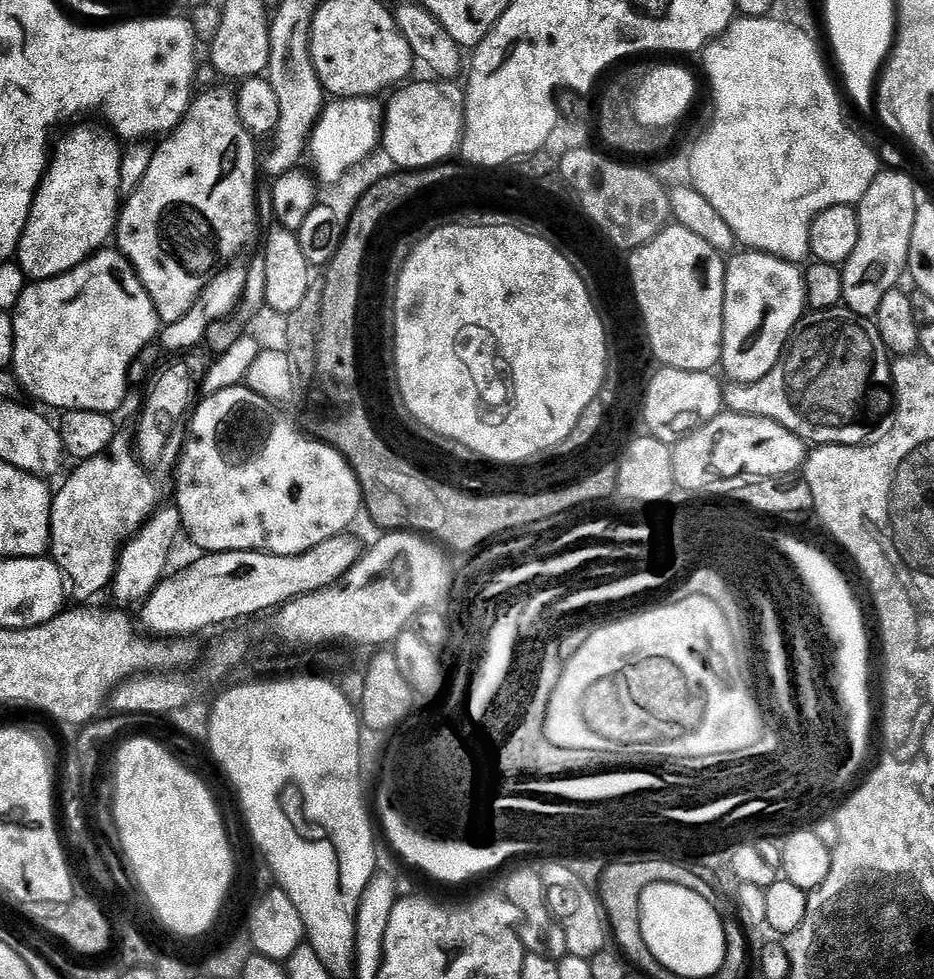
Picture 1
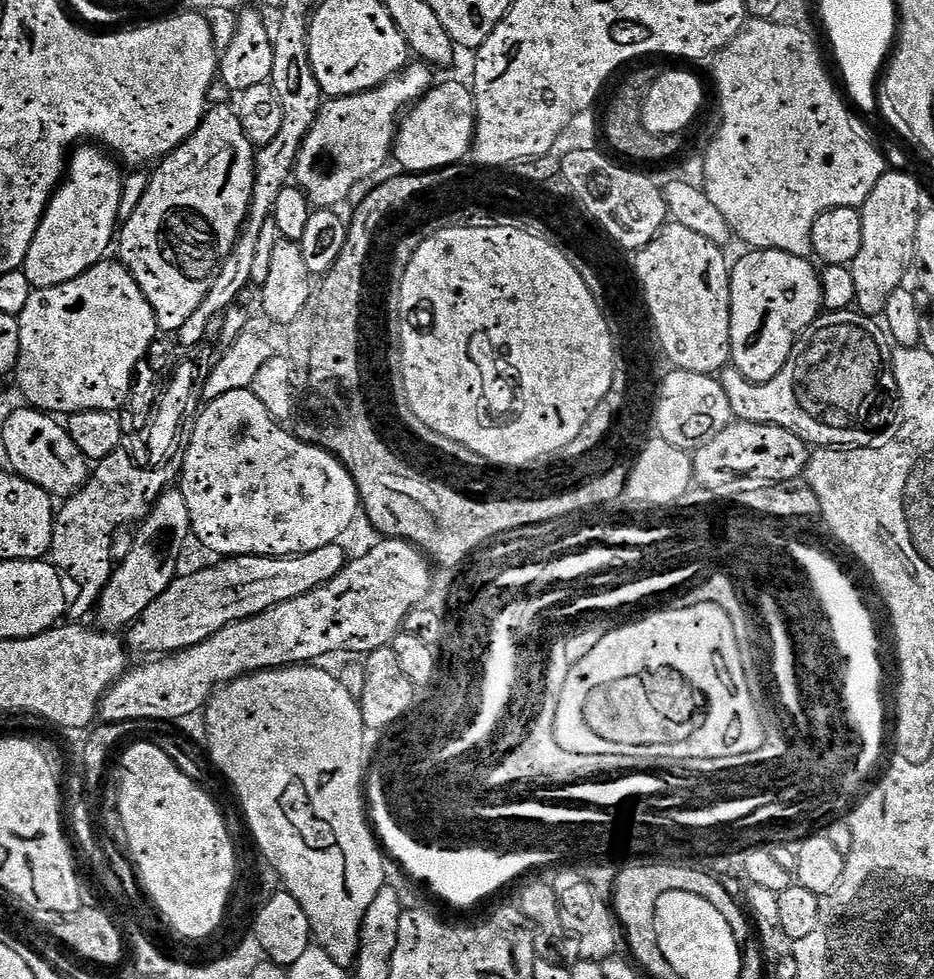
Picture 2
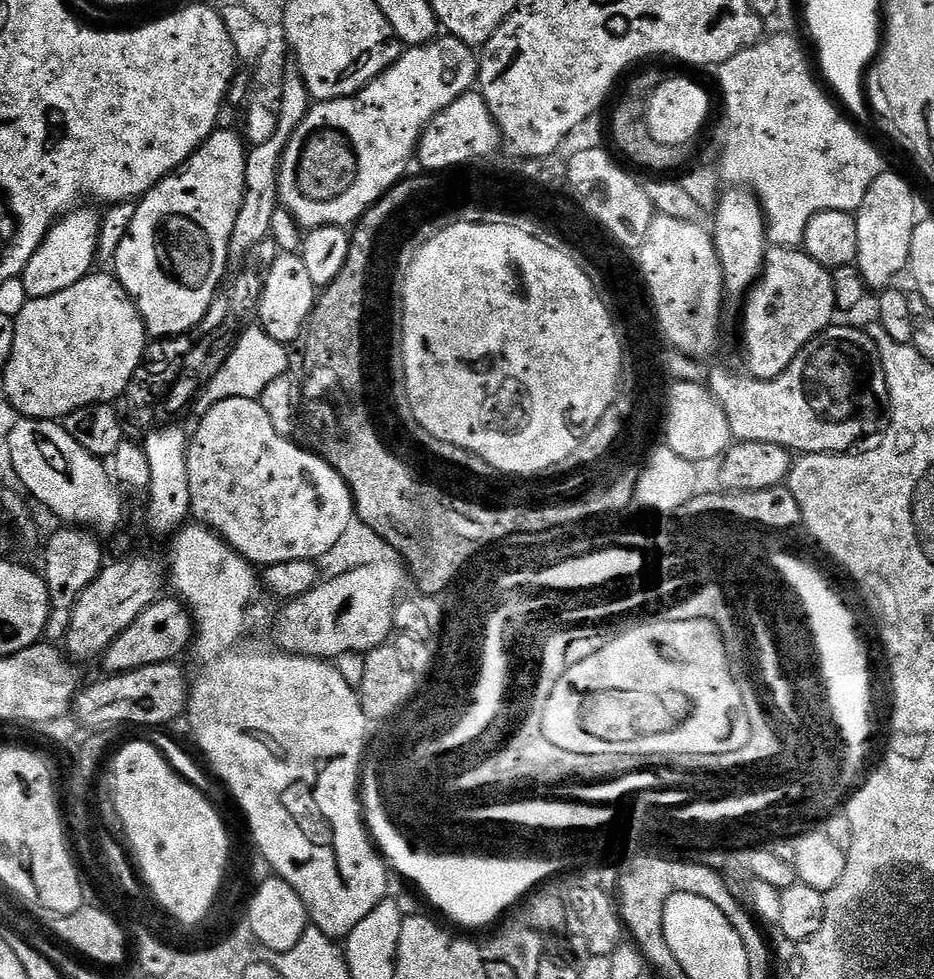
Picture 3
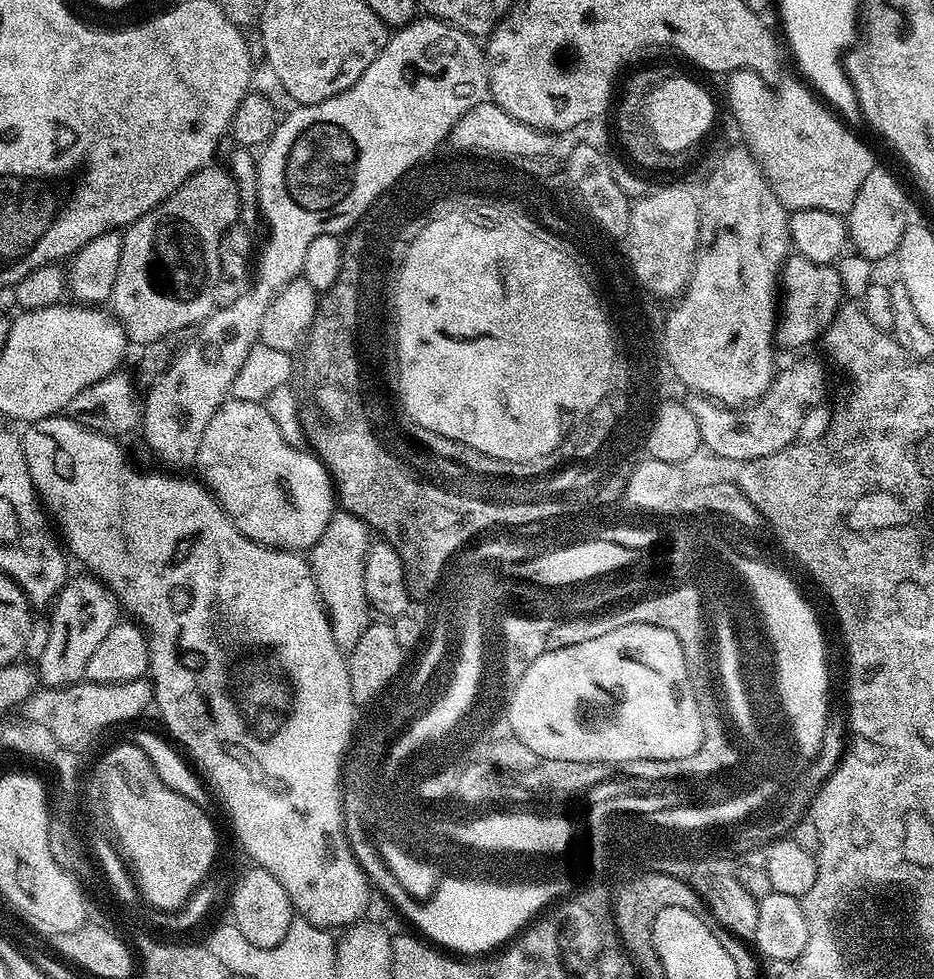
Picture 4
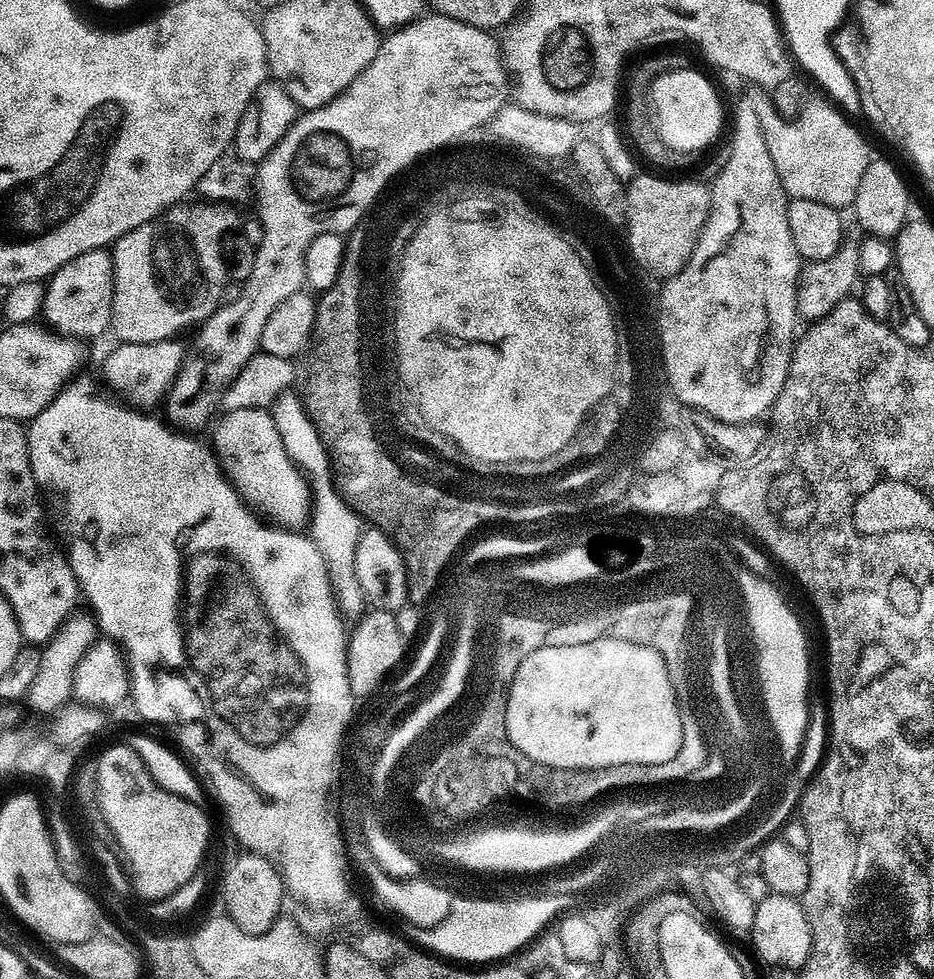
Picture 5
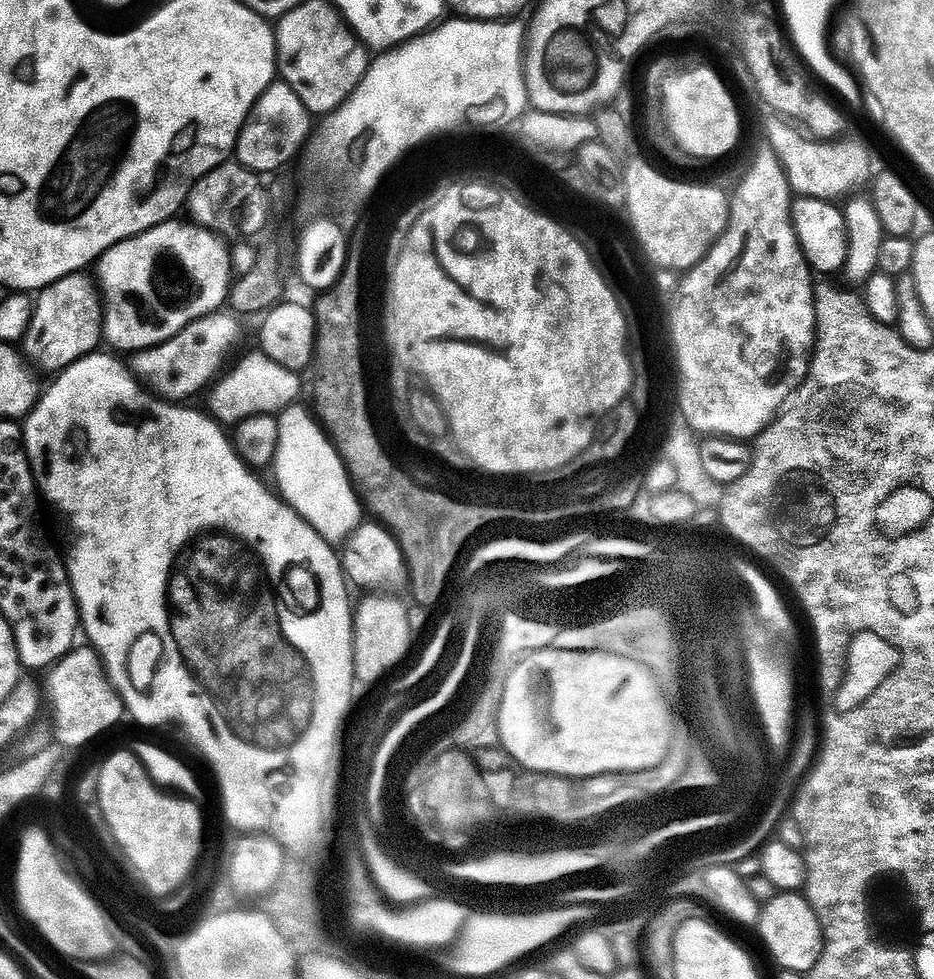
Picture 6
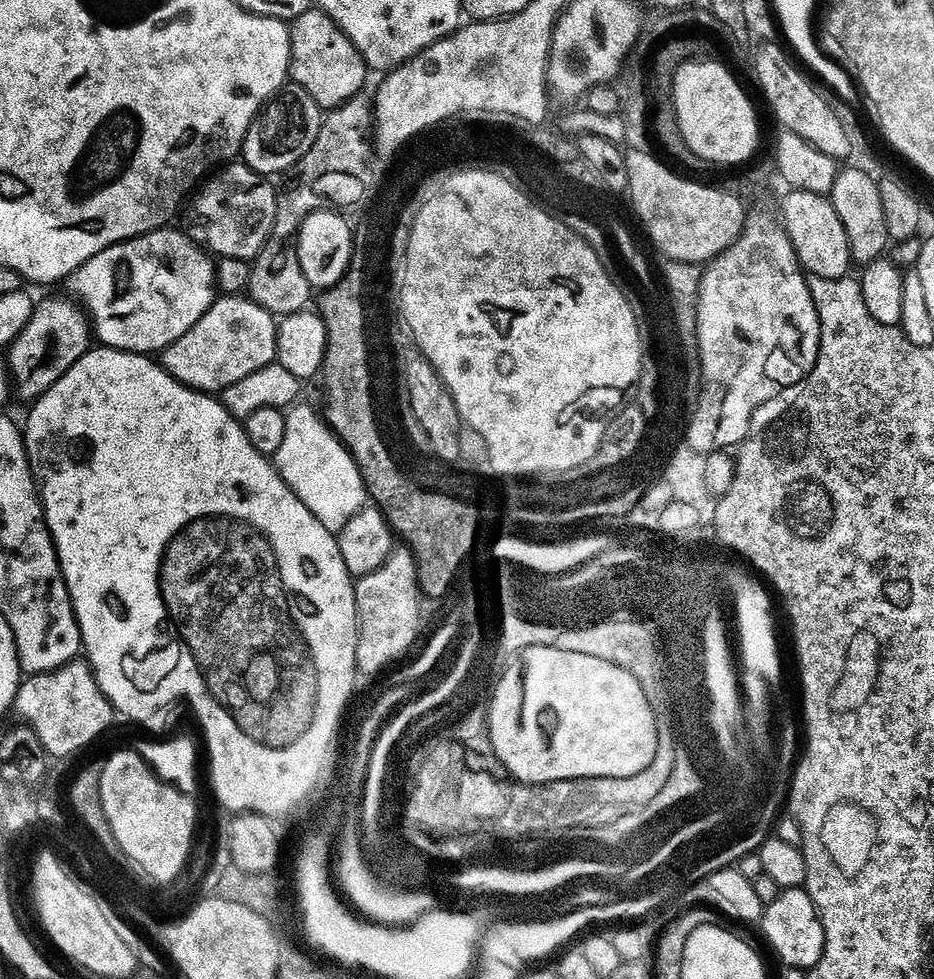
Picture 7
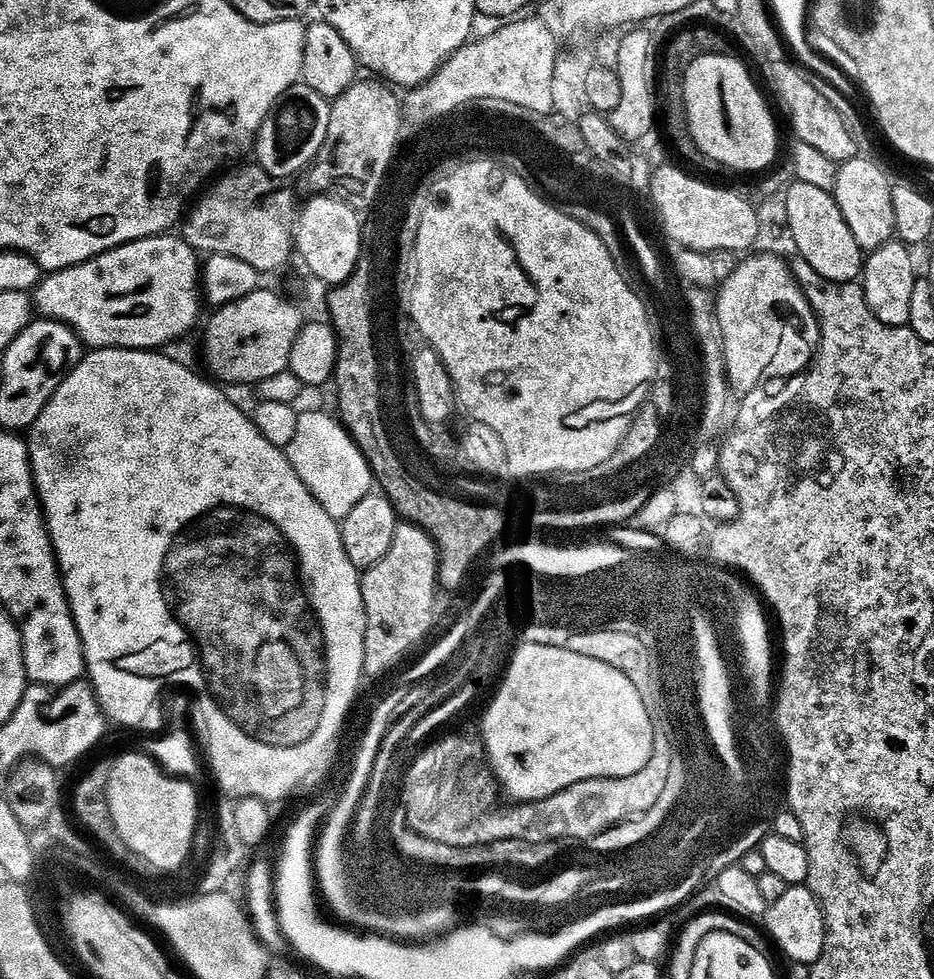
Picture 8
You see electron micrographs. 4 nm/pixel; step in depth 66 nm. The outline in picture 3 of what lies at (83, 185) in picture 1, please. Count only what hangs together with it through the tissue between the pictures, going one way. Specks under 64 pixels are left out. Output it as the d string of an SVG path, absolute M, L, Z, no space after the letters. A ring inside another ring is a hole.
M85 206L77 207L60 217L52 225L51 231L38 246L38 250L30 258L30 262L24 267L23 281L26 294L33 300L46 298L50 294L58 294L58 290L64 290L66 286L74 286L82 277L89 275L93 269L93 260L98 254L100 243L101 217L90 212Z

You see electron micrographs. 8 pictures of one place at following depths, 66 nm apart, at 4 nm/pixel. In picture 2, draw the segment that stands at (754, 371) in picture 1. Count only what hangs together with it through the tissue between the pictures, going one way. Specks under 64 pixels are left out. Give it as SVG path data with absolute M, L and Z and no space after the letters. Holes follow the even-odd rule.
M761 248L745 253L745 256L737 264L735 261L730 268L732 282L732 313L728 339L728 345L732 348L730 364L744 375L749 384L765 384L778 374L778 370L782 370L782 366L786 366L800 333L821 315L821 273L811 259L786 254L782 250Z

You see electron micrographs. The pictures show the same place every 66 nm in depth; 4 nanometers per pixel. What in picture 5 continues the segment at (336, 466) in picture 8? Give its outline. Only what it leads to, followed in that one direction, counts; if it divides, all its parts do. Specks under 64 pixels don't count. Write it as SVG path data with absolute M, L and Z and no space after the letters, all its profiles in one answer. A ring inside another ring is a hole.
M289 390L280 396L270 411L274 422L278 426L278 434L282 434L282 446L286 446L286 454L304 474L312 489L312 518L310 521L310 539L321 554L322 562L328 571L329 581L332 583L332 592L336 595L336 606L345 621L356 622L365 615L366 601L362 594L362 586L358 586L358 574L356 573L356 559L358 558L358 542L364 537L366 531L365 521L361 520L358 513L344 499L340 497L340 491L336 489L332 474L332 463L328 461L328 452L321 444L321 438L312 420L308 417L308 411L304 408L303 399L295 396L295 391Z

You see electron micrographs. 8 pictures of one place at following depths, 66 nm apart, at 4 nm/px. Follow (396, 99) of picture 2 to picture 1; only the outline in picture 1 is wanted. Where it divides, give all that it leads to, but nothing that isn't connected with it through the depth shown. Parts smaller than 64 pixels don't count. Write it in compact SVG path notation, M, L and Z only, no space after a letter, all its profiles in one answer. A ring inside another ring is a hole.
M336 98L325 103L324 112L312 131L310 160L316 163L319 179L336 184L355 164L360 164L382 140L382 108L372 98Z

